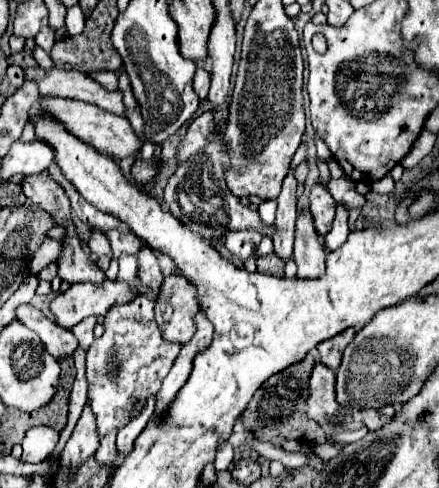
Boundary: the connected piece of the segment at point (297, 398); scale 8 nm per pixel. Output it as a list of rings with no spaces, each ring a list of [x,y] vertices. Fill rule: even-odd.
[[[310,352],[304,362],[298,362],[296,366],[288,366],[280,374],[274,374],[256,394],[252,396],[252,402],[246,406],[244,414],[240,416],[246,430],[250,430],[258,440],[280,446],[286,440],[302,440],[302,442],[314,442],[324,444],[328,440],[324,428],[310,420],[306,416],[306,400],[308,400],[308,380],[312,374],[316,360]]]

